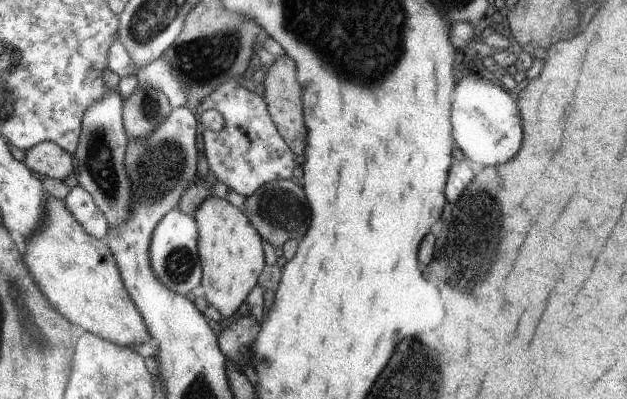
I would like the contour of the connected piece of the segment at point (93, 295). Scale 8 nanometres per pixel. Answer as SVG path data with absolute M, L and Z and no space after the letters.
M48 196L47 217L42 228L32 238L19 241L24 262L32 278L47 301L70 323L87 333L118 346L139 346L150 339L150 333L137 306L125 289L117 262L105 240L90 236L83 226L67 211L63 202Z

